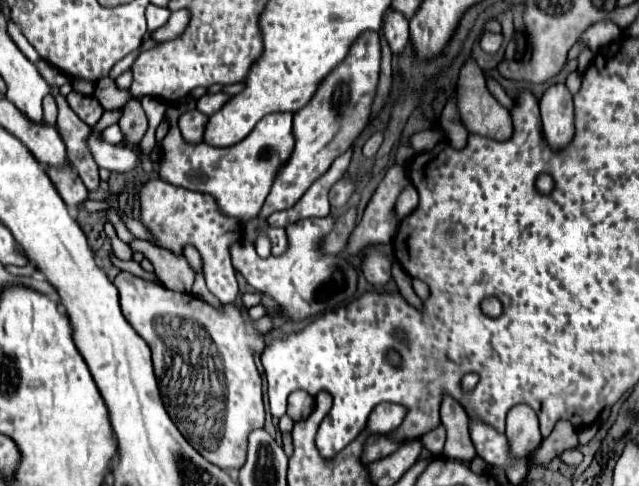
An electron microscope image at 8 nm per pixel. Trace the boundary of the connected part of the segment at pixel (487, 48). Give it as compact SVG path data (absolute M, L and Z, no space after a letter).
M486 31L479 40L479 46L486 53L496 53L502 47L502 41L504 41L504 35L502 33L500 35L494 35L494 33Z

